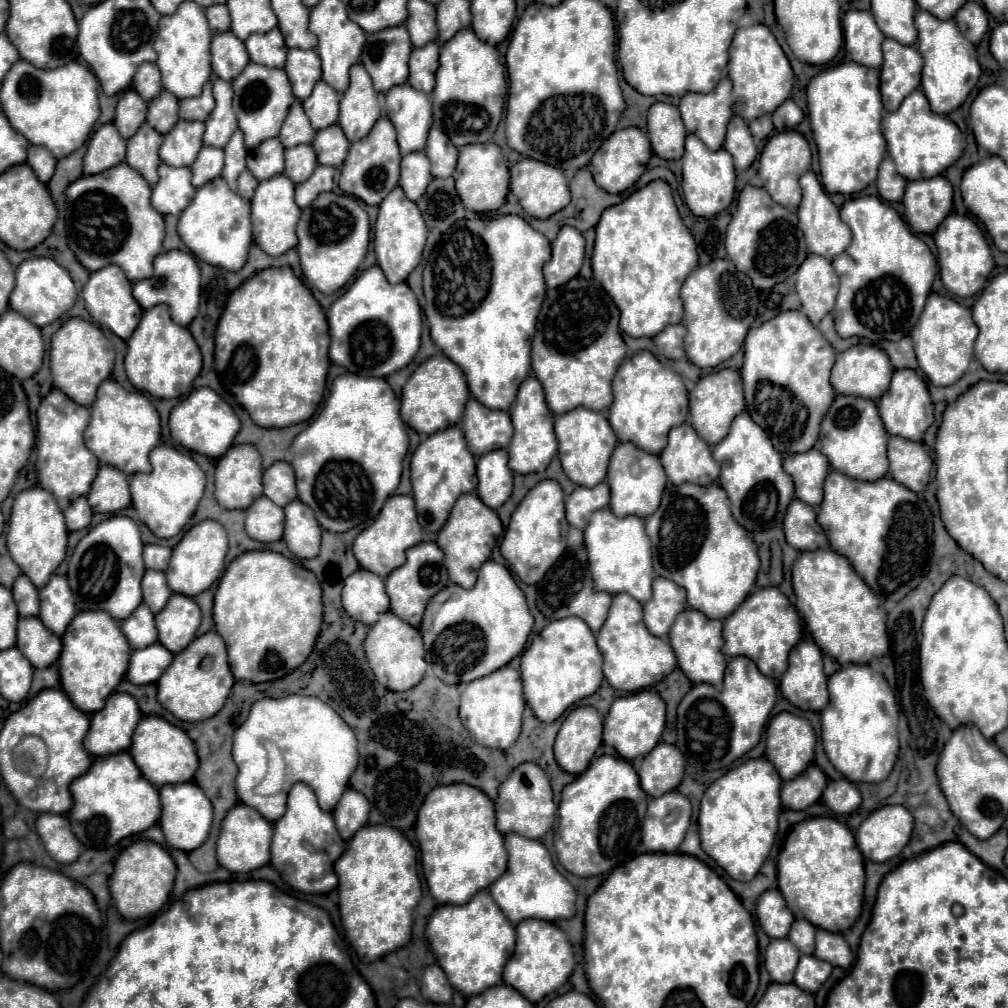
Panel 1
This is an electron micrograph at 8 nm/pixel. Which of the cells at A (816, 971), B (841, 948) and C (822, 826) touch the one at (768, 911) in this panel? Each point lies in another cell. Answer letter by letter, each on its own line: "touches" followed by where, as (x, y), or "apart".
A: apart
B: apart
C: touches (785, 902)

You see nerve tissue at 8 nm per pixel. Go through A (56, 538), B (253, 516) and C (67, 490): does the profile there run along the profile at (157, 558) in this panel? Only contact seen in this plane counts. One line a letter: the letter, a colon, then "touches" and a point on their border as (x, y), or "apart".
A: apart
B: apart
C: apart

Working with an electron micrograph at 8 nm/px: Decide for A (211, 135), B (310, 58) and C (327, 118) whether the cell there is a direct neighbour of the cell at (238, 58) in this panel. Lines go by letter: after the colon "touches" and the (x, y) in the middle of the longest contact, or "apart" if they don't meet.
A: touches (222, 79)
B: apart
C: apart

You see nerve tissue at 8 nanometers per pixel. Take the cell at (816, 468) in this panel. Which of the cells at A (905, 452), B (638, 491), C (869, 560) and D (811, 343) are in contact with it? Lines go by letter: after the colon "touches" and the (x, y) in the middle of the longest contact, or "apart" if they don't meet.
A: apart
B: apart
C: touches (823, 488)
D: touches (799, 452)

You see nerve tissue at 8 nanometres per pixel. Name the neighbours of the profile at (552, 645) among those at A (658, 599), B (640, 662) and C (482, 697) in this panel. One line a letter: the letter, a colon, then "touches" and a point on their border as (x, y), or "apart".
A: apart
B: touches (602, 656)
C: touches (522, 687)

